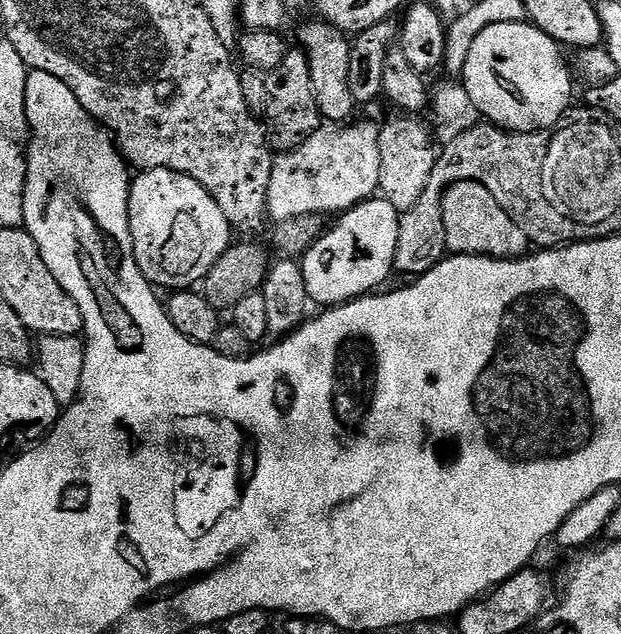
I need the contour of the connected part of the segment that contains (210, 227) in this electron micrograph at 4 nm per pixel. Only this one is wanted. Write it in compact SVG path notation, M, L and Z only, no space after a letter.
M167 168L142 170L133 177L130 185L130 233L134 243L136 262L147 280L159 289L190 290L197 282L205 281L208 270L226 253L232 243L232 226L224 218L224 210L216 206L212 194L200 182L182 172Z

